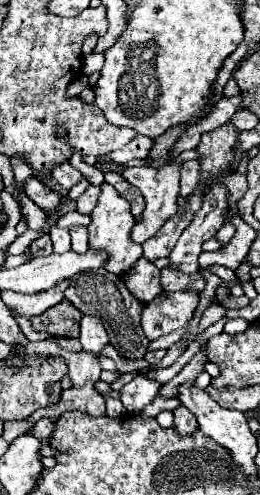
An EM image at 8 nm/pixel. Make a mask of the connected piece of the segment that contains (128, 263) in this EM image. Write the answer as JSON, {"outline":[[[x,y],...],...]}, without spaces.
{"outline":[[[103,185],[101,187],[101,195],[99,195],[99,203],[95,207],[95,213],[91,213],[89,245],[95,251],[105,251],[107,253],[107,259],[105,259],[103,267],[109,273],[115,273],[117,277],[123,277],[127,271],[131,271],[135,267],[137,259],[143,257],[141,245],[131,239],[133,225],[135,225],[135,217],[131,215],[129,203],[111,185]]]}

